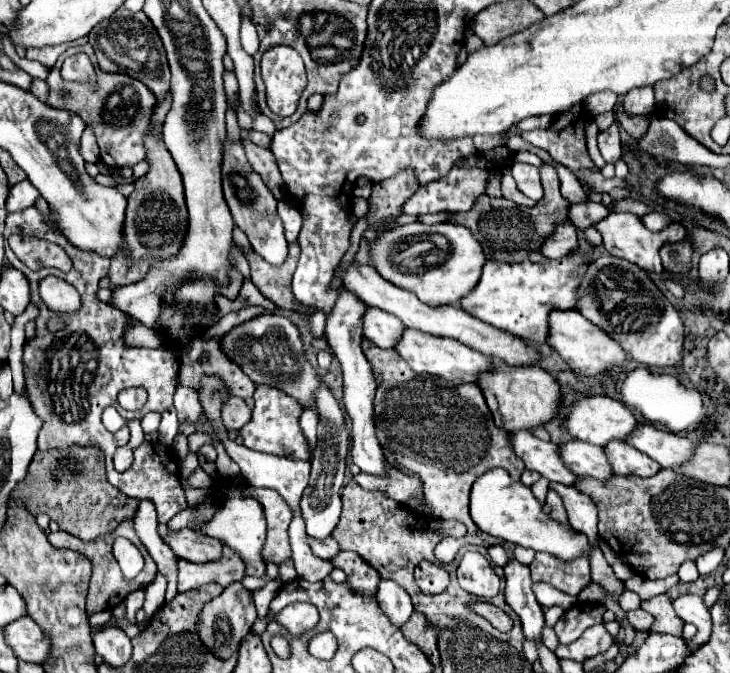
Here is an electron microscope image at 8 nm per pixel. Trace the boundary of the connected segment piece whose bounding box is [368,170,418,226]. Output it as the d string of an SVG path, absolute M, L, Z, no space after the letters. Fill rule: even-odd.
M400 172L388 180L372 184L372 196L368 198L370 226L382 226L386 216L398 216L400 206L418 190L418 182L412 172Z

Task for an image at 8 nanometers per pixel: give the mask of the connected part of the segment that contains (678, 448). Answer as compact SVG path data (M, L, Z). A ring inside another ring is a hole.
M640 424L640 430L628 438L630 446L656 460L662 468L678 468L684 464L694 450L694 444L678 434L656 428L652 424Z

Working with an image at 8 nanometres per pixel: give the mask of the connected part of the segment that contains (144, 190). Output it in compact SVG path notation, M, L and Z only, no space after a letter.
M168 92L166 98L154 106L154 112L152 112L146 136L144 136L146 162L150 164L150 170L146 172L146 176L142 176L134 182L134 192L128 196L126 220L124 220L124 244L128 250L134 250L134 252L130 252L130 266L120 266L120 254L116 254L116 258L112 258L112 266L110 266L110 274L108 274L112 280L112 288L142 280L146 276L152 260L164 260L164 258L174 256L178 252L184 232L188 228L182 176L180 176L176 162L172 160L168 148L164 146L162 136L154 134L154 128L162 126L162 120L166 118L166 114L170 110L170 98L172 98L172 92Z

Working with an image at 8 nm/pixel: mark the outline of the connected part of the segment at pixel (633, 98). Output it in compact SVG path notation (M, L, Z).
M642 86L640 90L630 90L624 96L624 108L626 108L626 112L638 114L638 116L654 112L654 90L652 90L652 86Z

